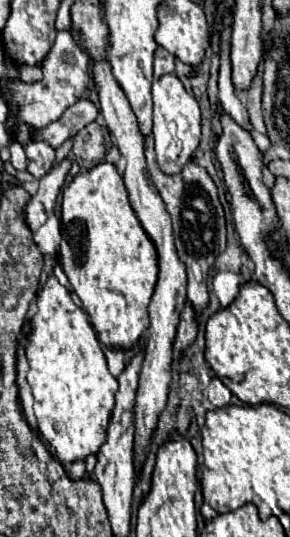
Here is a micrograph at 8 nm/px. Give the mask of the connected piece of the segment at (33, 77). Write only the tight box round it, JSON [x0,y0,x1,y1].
[19,67,43,83]

